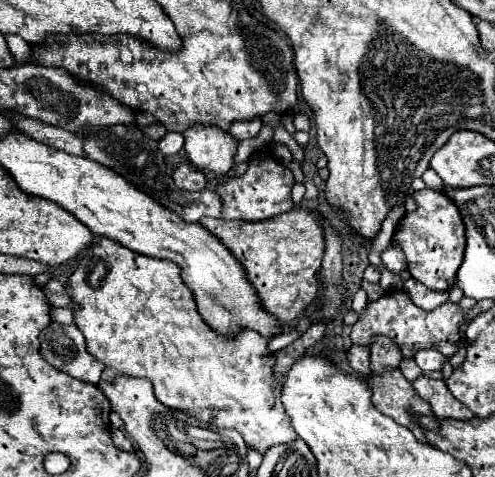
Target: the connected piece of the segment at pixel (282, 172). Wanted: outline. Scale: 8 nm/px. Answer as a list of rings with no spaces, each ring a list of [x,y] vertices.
[[[264,148],[264,150],[260,150],[260,160],[256,160],[256,158],[248,160],[248,170],[244,174],[234,176],[224,182],[218,182],[218,186],[214,188],[222,200],[222,216],[220,218],[262,222],[262,220],[274,218],[282,212],[288,212],[294,208],[292,196],[290,196],[292,186],[294,186],[292,172],[284,164],[280,164],[278,160],[272,158],[270,148]]]

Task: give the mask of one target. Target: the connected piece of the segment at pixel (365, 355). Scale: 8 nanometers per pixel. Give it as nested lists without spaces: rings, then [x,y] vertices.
[[[352,344],[350,350],[346,352],[346,358],[348,358],[350,368],[352,368],[358,376],[366,378],[366,376],[372,374],[372,372],[370,372],[370,348],[368,348],[368,346]]]

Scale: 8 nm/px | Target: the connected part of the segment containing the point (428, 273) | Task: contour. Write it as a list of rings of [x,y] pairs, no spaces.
[[[424,188],[412,194],[416,202],[414,212],[406,212],[394,230],[392,242],[404,252],[408,260],[408,272],[414,280],[422,282],[430,290],[450,290],[456,280],[456,268],[460,268],[464,258],[464,224],[456,210],[456,204],[442,192]]]

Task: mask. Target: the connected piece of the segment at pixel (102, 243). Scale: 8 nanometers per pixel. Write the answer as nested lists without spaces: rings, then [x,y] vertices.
[[[96,238],[92,254],[80,260],[80,266],[70,276],[68,286],[64,286],[60,280],[48,280],[44,292],[56,308],[76,310],[76,302],[80,304],[80,310],[74,312],[74,322],[86,338],[88,352],[106,366],[102,380],[114,382],[118,376],[146,378],[152,382],[158,402],[168,408],[182,410],[200,422],[238,430],[244,442],[262,456],[270,446],[288,444],[298,438],[280,402],[282,384],[276,382],[272,372],[274,354],[268,350],[268,342],[272,338],[260,336],[250,328],[244,328],[234,338],[228,338],[208,328],[198,314],[192,290],[180,276],[178,264],[142,256],[120,246],[118,242],[112,242],[110,238]]]

